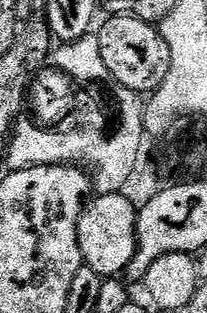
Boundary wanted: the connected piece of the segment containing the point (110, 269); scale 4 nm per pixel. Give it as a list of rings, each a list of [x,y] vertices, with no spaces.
[[[96,194],[83,209],[83,216],[77,229],[81,245],[83,262],[93,273],[104,277],[119,277],[126,272],[129,261],[133,261],[137,250],[137,214],[136,204],[126,199],[127,195]]]

